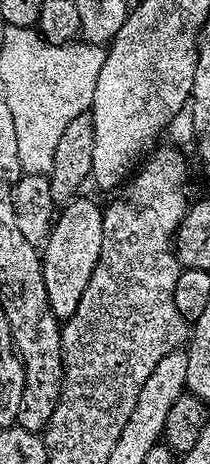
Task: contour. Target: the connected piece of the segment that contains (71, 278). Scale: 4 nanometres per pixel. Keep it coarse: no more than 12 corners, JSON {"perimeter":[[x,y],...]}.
{"perimeter":[[73,200],[41,254],[47,302],[75,314],[103,250],[103,208]]}

